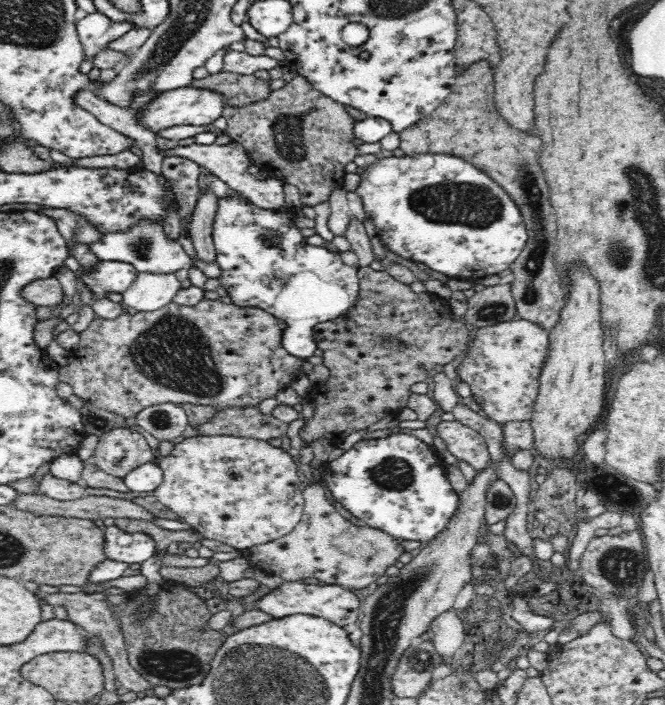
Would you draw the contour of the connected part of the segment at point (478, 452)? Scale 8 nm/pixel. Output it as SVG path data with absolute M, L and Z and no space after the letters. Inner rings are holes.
M456 419L440 421L436 430L457 460L468 462L477 471L485 469L490 464L491 456L487 442L476 430Z

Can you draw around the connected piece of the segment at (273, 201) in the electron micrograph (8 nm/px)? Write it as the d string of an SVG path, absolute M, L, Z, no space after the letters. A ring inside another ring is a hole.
M230 142L226 145L218 145L216 143L211 145L201 145L193 143L188 146L176 146L172 150L160 151L162 157L178 156L188 158L196 162L203 170L209 171L223 180L232 190L236 190L240 195L244 195L251 203L266 210L280 210L284 208L284 181L276 177L268 176L264 180L260 180L256 175L250 173L250 168L253 163L250 161L246 150L240 143Z

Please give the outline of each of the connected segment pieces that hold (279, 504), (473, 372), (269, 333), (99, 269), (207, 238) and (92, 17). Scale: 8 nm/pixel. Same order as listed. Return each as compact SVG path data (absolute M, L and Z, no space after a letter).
M192 436L185 438L182 442L175 444L173 450L168 456L162 457L156 461L157 465L162 469L163 481L158 488L152 491L152 494L164 506L167 506L172 512L175 512L186 524L194 527L203 538L210 540L218 540L224 542L228 546L232 546L237 550L245 552L250 547L266 544L272 540L276 540L285 534L293 531L293 528L300 522L304 508L303 490L298 488L298 476L300 470L298 465L288 451L284 451L282 447L275 447L269 441L256 440L255 438L242 438L238 436Z
M518 318L476 330L467 356L458 366L458 380L470 386L474 402L494 422L531 420L549 349L548 330Z
M202 299L194 306L182 306L175 302L170 302L158 310L152 312L137 312L132 315L123 312L118 318L108 320L106 318L96 317L86 330L79 333L80 344L75 349L69 350L67 356L68 364L59 368L59 381L70 384L73 388L73 394L83 398L85 402L92 403L95 407L107 410L130 418L136 416L141 410L147 406L162 403L174 403L182 405L190 403L193 405L208 405L214 408L218 407L249 407L250 405L258 405L266 398L272 398L283 388L288 387L291 382L298 378L302 372L303 359L292 356L281 343L282 333L286 328L286 323L272 316L269 312L256 307L240 307L234 303L225 304L221 301Z
M100 261L87 273L81 272L82 282L96 298L106 298L108 292L123 294L137 277L133 264L122 261Z
M213 191L200 195L191 219L190 238L197 258L204 262L217 262L216 249L212 239L212 228L214 228L212 224L214 224L219 198Z
M95 12L77 20L77 33L85 49L85 54L93 58L99 51L116 38L120 38L133 28L131 22L114 22L104 14Z

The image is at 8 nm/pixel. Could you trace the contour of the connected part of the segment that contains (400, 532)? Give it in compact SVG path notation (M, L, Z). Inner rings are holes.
M392 433L385 438L361 439L335 460L327 461L320 469L323 486L328 486L335 501L350 514L364 520L370 528L383 530L401 540L432 540L446 528L458 508L456 493L446 474L446 464L428 445L408 433Z

